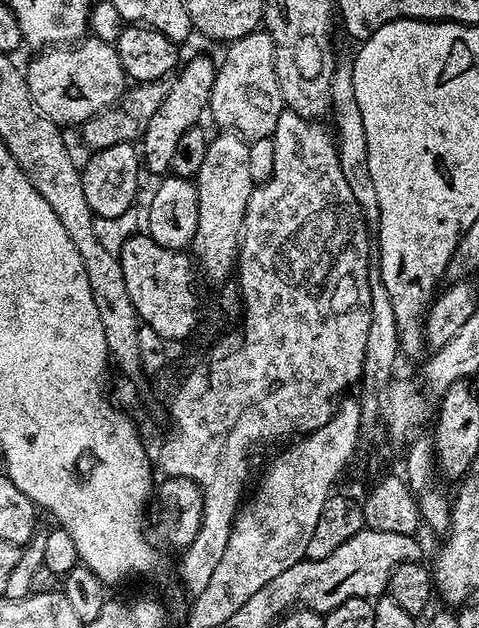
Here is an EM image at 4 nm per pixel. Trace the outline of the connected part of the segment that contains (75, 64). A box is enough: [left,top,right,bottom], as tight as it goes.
[26,38,126,126]

